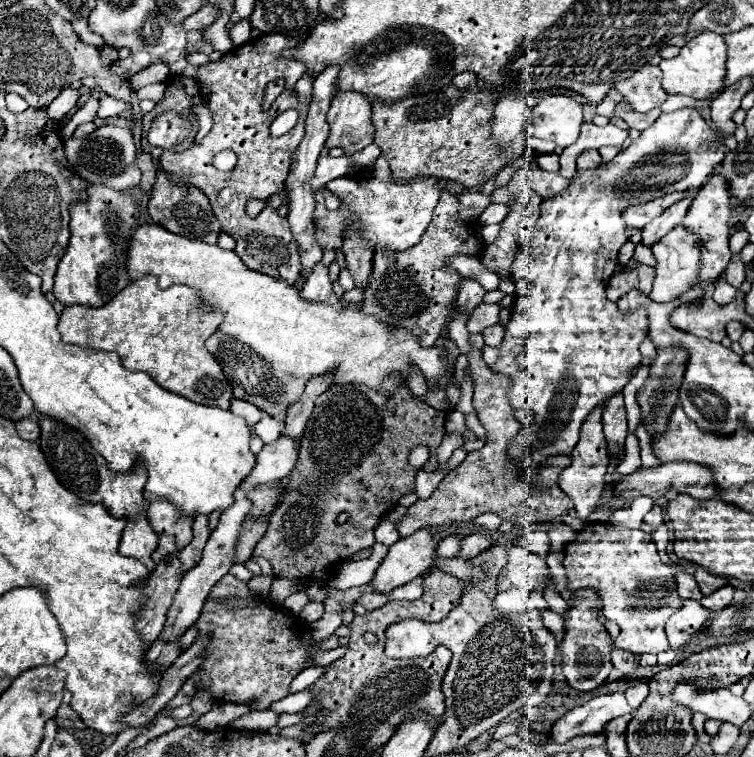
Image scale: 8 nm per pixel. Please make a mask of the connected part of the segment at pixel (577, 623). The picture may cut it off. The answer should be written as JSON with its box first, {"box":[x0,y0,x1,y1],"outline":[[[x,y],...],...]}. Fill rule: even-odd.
{"box":[559,591,613,691],"outline":[[[575,591],[569,599],[569,609],[565,611],[563,619],[565,619],[565,635],[561,639],[559,651],[561,651],[561,671],[567,679],[567,683],[573,689],[579,691],[593,691],[597,687],[601,687],[611,669],[611,651],[613,651],[613,639],[607,633],[607,629],[603,627],[603,623],[599,621],[601,615],[601,597],[597,595],[597,591]]]}

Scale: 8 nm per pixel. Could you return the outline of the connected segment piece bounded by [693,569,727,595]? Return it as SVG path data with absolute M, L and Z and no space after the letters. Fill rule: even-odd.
M695 569L695 581L697 581L697 585L699 585L699 589L701 589L701 593L703 595L709 595L709 593L713 593L715 589L719 589L719 587L723 587L725 583L727 583L727 579L725 577L717 577L717 575L711 575L711 573L707 573L705 569Z

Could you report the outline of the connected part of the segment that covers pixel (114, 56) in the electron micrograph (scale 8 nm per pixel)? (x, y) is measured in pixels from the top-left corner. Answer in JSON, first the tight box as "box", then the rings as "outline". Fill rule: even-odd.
{"box":[98,45,118,68],"outline":[[[103,45],[98,48],[101,51],[101,60],[103,65],[109,68],[118,59],[118,50],[108,45]]]}

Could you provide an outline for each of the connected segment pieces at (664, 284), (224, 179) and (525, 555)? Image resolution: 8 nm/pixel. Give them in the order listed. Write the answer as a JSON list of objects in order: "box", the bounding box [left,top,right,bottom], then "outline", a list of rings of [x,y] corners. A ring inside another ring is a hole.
[{"box":[651,225,701,303],"outline":[[[677,225],[665,239],[659,239],[651,247],[653,257],[655,257],[655,279],[653,279],[653,289],[651,289],[651,299],[665,303],[665,301],[675,301],[679,299],[685,291],[695,287],[699,283],[699,273],[701,273],[701,247],[697,247],[697,235],[693,235],[687,227]]]},{"box":[161,35,307,285],"outline":[[[261,35],[231,49],[223,59],[199,67],[197,81],[201,85],[203,101],[213,113],[213,129],[199,145],[193,145],[183,153],[161,155],[161,167],[175,183],[195,185],[207,195],[213,213],[221,223],[221,231],[235,239],[235,253],[239,259],[243,259],[249,269],[285,279],[291,285],[295,285],[301,275],[301,259],[287,217],[279,217],[271,207],[265,207],[257,217],[249,217],[245,205],[249,199],[267,199],[283,189],[293,153],[305,135],[307,105],[299,101],[295,83],[305,75],[307,67],[297,59],[283,57],[283,51],[295,45],[297,41],[287,35]],[[273,79],[285,79],[285,89],[269,109],[263,109],[263,89]],[[291,107],[299,111],[297,125],[283,137],[271,137],[269,125],[279,113]],[[223,149],[237,153],[237,167],[229,173],[223,173],[213,165],[213,157]]]},{"box":[501,545,549,591],"outline":[[[513,545],[509,549],[509,561],[505,565],[505,571],[507,571],[507,579],[501,589],[519,587],[531,591],[537,585],[545,589],[545,581],[549,581],[547,565],[541,559],[537,559],[537,555],[529,553],[519,545]]]}]

